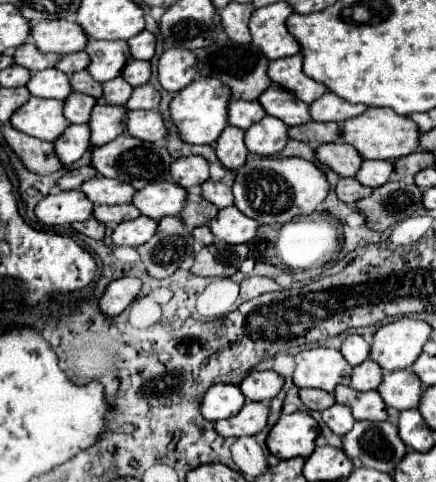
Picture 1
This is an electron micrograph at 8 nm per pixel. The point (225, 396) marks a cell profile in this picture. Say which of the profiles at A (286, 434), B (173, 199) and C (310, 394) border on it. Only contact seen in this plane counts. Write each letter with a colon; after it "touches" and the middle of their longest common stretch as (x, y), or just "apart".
A: apart
B: apart
C: apart

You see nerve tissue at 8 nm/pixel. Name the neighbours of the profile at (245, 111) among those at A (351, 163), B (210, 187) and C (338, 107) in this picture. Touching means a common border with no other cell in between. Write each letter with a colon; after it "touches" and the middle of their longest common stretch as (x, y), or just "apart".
A: apart
B: apart
C: apart

